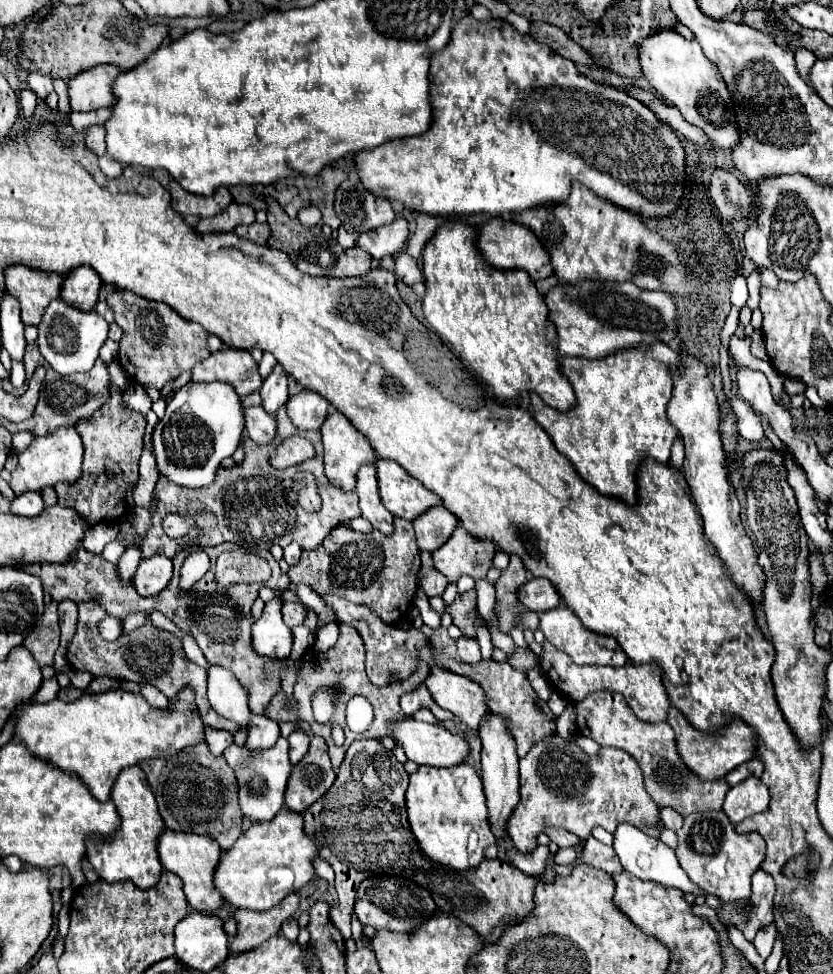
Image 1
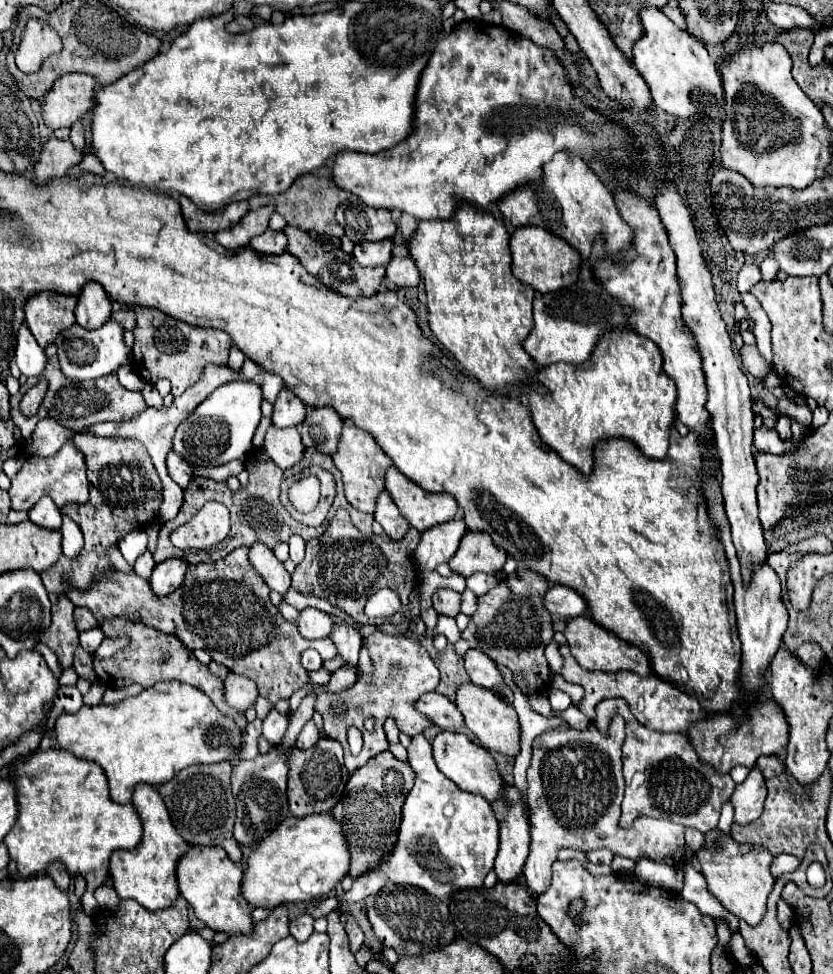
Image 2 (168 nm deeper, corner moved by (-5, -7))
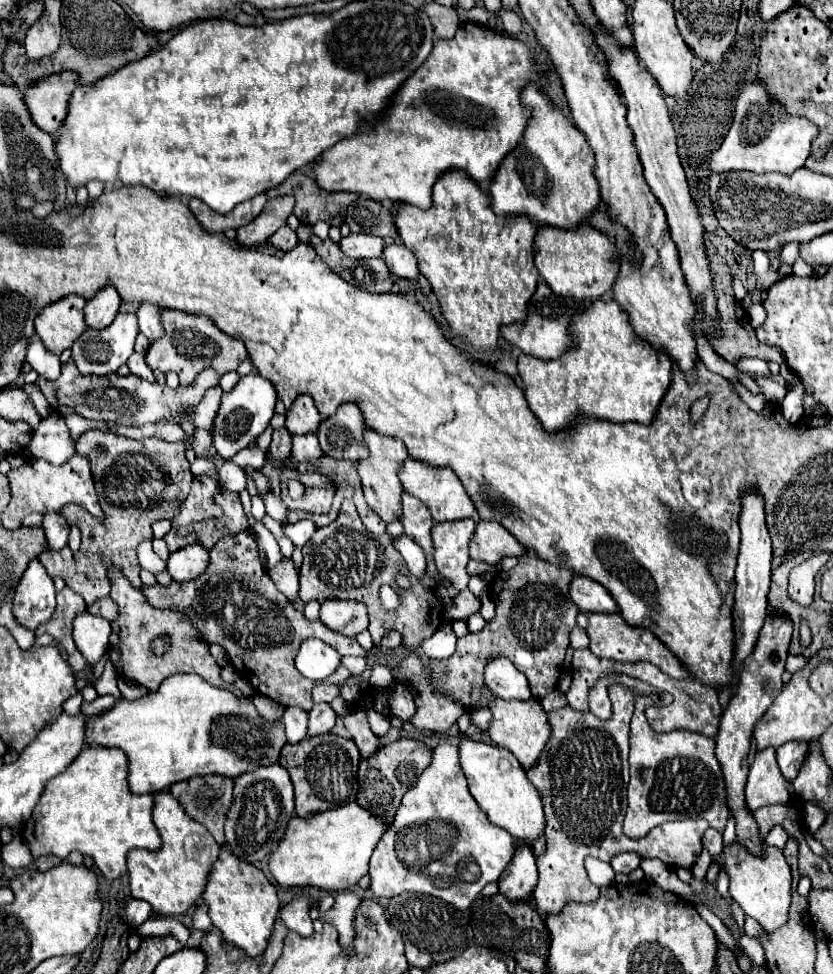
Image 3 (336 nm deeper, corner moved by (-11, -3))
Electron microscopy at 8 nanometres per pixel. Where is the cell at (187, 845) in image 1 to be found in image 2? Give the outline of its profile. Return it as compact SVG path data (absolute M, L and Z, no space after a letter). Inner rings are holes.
M190 847L176 865L180 895L190 903L194 915L210 929L224 931L228 935L250 933L254 925L250 919L252 907L246 901L242 901L240 895L242 873L242 865L230 861L222 847Z

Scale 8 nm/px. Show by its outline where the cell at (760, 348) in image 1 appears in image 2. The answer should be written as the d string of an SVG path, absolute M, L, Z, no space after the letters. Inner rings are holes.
M746 345L740 349L740 355L742 355L742 365L748 373L752 373L754 377L758 379L764 379L768 373L770 373L770 365L768 361L760 355L758 347L756 345Z

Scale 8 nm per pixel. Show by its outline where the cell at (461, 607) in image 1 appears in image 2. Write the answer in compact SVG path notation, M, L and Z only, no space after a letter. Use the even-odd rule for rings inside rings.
M526 567L516 569L516 573L508 575L492 591L478 597L476 613L470 617L470 623L460 635L458 643L454 643L456 653L464 655L468 649L480 649L496 663L510 667L514 681L522 693L546 691L550 683L550 669L544 657L544 649L552 641L554 633L550 613L542 605L544 591L548 591L548 587L550 585L542 575Z

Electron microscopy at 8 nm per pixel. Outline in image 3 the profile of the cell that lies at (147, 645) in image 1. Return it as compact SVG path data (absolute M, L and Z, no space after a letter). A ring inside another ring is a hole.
M108 567L108 579L112 583L110 597L120 607L120 617L116 621L112 621L112 635L110 635L110 659L120 675L138 681L148 691L156 691L160 687L160 683L170 675L196 673L202 679L206 679L208 683L234 691L238 697L242 697L242 693L238 689L234 689L232 683L226 683L220 679L220 667L214 661L214 657L210 655L208 643L202 639L200 631L192 625L192 621L184 613L152 607L150 601L146 599L146 595L142 591L134 589L132 583L126 579L126 575L118 567ZM160 633L170 635L172 647L166 655L154 657L154 655L150 655L150 641Z

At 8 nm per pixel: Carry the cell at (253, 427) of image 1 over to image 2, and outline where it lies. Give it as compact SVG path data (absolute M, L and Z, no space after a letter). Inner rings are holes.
M274 425L268 427L262 449L268 453L268 457L282 469L292 467L302 459L304 445L300 441L300 433L296 427L290 429L278 429Z

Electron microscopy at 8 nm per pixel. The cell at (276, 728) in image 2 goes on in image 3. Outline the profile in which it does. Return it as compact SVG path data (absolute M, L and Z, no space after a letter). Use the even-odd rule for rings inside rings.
M288 707L282 721L286 727L288 743L300 743L304 737L308 737L308 711L304 711L302 707Z

